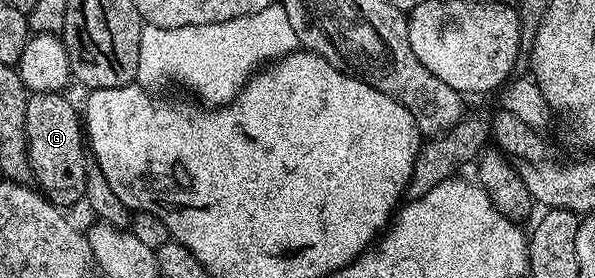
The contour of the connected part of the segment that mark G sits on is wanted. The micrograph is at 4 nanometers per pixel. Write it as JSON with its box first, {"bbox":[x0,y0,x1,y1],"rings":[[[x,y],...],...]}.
{"bbox":[26,92,88,206],"rings":[[[36,92],[26,102],[26,145],[30,155],[30,166],[36,177],[37,187],[43,196],[54,204],[67,206],[81,201],[86,195],[86,169],[88,167],[88,144],[84,139],[84,124],[80,112],[70,105],[62,92]]]}

